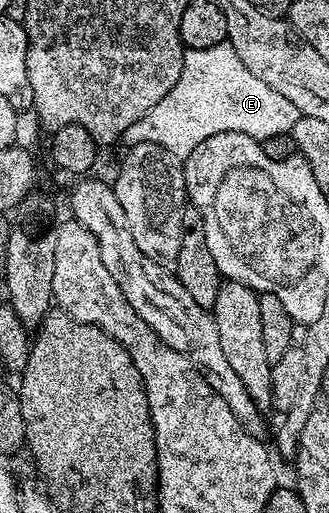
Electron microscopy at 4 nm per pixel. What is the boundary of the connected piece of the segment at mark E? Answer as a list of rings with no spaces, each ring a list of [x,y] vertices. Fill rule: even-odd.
[[[226,43],[216,48],[185,50],[180,78],[177,79],[176,86],[172,87],[155,107],[152,107],[152,111],[128,127],[120,139],[122,143],[125,142],[124,145],[127,148],[135,146],[136,143],[156,143],[157,146],[164,147],[173,157],[184,159],[212,135],[240,133],[263,141],[278,134],[293,132],[300,117],[299,109],[285,99],[284,95],[273,91],[264,80],[253,75],[252,71],[249,71],[248,67],[241,62],[240,55],[236,55],[231,46]]]

